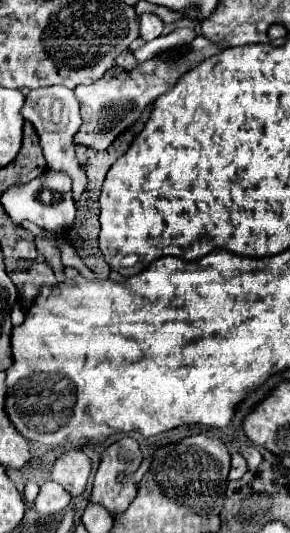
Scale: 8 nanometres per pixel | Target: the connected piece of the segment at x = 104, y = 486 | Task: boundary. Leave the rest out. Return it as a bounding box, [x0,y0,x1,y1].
[90,437,142,517]

